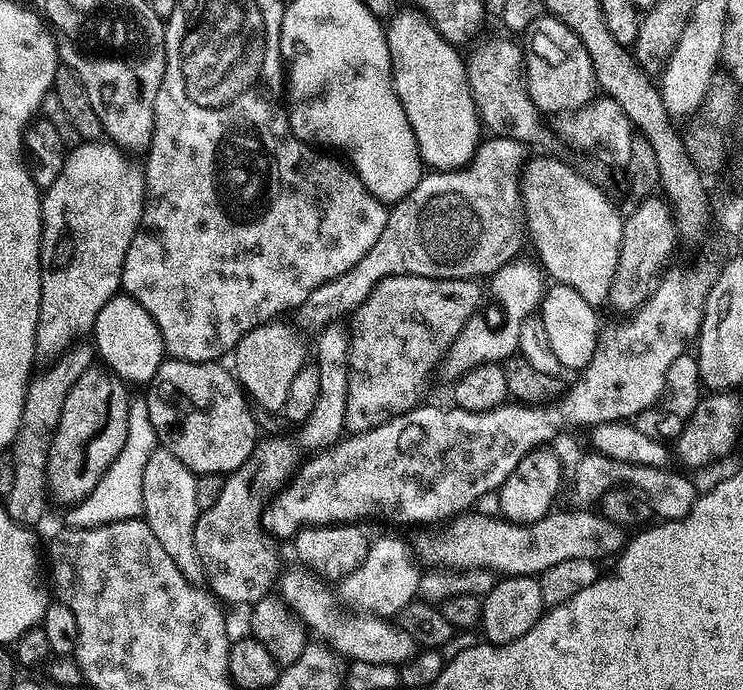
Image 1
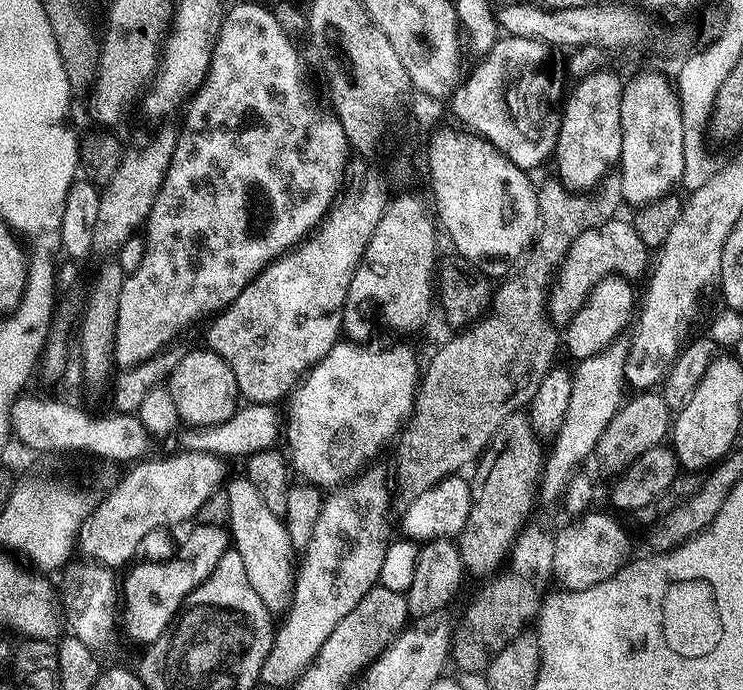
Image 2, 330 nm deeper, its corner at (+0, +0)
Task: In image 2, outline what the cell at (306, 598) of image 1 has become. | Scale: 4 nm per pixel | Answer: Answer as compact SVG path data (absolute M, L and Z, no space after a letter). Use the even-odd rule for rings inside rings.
M246 478L232 480L226 485L230 514L227 527L230 529L234 550L242 554L250 587L269 610L287 609L292 599L294 583L294 560L292 564L292 544L288 541L290 532L277 513L271 512L264 504L256 485Z

